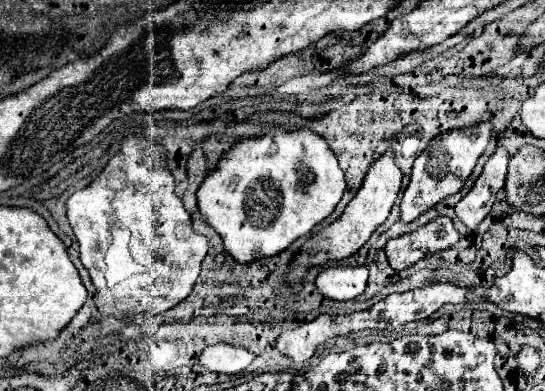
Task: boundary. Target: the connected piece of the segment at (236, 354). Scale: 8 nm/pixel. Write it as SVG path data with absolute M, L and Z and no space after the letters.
M212 344L200 356L200 364L206 366L210 372L218 372L218 374L238 374L252 360L254 354L250 350L230 344Z

